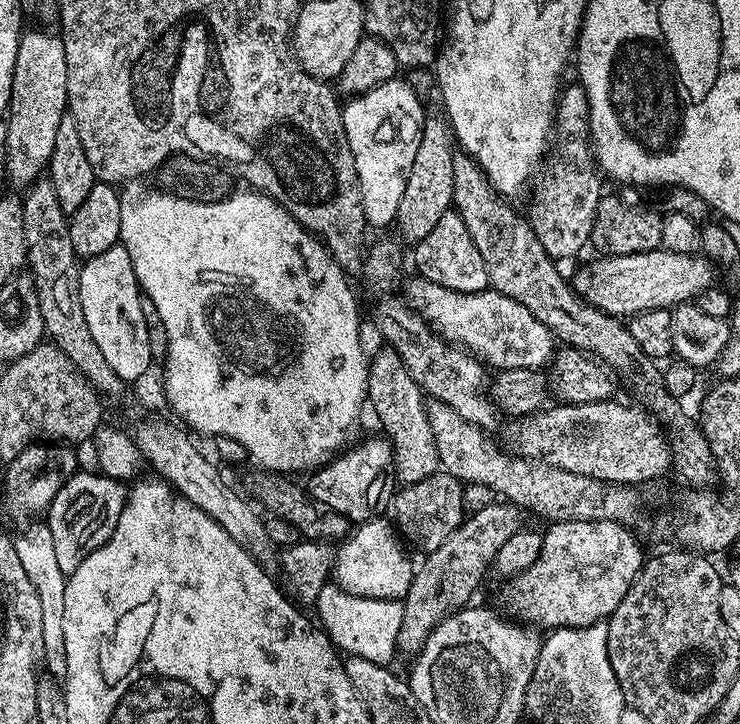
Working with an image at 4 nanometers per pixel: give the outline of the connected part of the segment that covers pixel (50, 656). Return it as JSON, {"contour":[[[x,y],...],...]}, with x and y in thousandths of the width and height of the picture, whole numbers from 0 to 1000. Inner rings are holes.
{"contour":[[[43,721],[38,731],[18,744],[16,753],[24,765],[24,776],[30,776],[30,787],[35,787],[35,798],[41,798],[41,809],[51,820],[51,833],[57,836],[57,914],[66,932],[84,939],[89,931],[89,884],[84,872],[84,854],[89,854],[89,809],[92,802],[84,782],[78,782],[78,769],[73,760],[73,742],[68,739],[64,722]]]}

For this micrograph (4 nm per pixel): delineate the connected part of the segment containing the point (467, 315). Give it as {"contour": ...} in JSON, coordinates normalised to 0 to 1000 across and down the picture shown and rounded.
{"contour":[[[566,378],[558,383],[549,405],[549,416],[557,430],[564,431],[589,463],[608,475],[624,478],[628,486],[636,486],[661,510],[730,511],[736,507],[735,501],[739,504],[747,496],[753,471],[745,456],[727,445],[705,417],[695,417],[695,412],[684,412],[684,406],[669,401],[620,403],[592,395],[592,390],[581,390]]]}

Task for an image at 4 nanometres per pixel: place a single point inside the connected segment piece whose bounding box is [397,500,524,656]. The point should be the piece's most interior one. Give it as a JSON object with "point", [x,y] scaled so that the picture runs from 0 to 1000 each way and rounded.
{"point":[601,805]}

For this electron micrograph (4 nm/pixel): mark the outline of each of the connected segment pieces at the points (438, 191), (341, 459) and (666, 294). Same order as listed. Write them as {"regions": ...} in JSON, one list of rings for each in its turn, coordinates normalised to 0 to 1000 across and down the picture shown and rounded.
{"regions":[[[[574,159],[565,196],[565,213],[559,213],[559,229],[554,229],[549,262],[543,262],[543,273],[532,305],[534,314],[541,314],[539,325],[547,333],[551,330],[557,331],[555,334],[566,334],[576,329],[576,323],[581,323],[581,318],[592,312],[597,296],[603,296],[612,286],[615,217],[611,173],[599,159]]],[[[509,599],[500,604],[493,613],[473,619],[426,648],[420,653],[422,664],[414,669],[414,678],[422,689],[457,704],[457,710],[466,713],[472,721],[491,721],[509,711],[508,700],[526,700],[536,673],[530,610]]],[[[885,343],[868,351],[846,351],[845,354],[819,354],[805,356],[801,365],[795,365],[776,385],[776,398],[780,405],[801,425],[809,425],[824,436],[834,439],[853,439],[864,431],[877,431],[891,425],[904,428],[915,420],[928,420],[939,416],[949,401],[964,396],[962,387],[970,380],[969,372],[961,359],[950,351],[911,351],[899,343]]]]}

